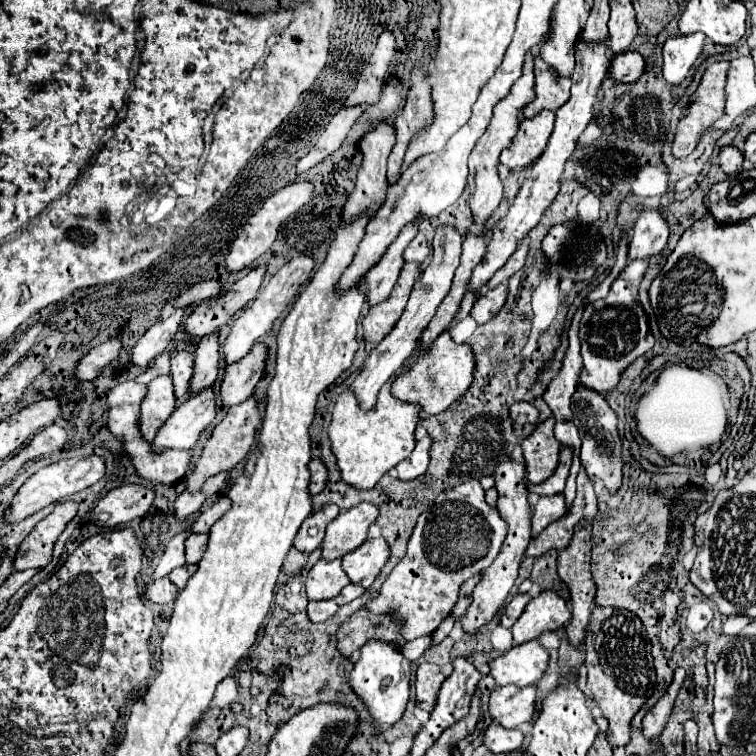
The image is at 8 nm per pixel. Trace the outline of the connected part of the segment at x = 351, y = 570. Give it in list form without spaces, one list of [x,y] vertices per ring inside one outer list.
[[[376,537],[366,539],[358,549],[346,553],[342,559],[342,567],[352,583],[358,583],[368,589],[388,559],[390,559],[390,547],[386,539]]]

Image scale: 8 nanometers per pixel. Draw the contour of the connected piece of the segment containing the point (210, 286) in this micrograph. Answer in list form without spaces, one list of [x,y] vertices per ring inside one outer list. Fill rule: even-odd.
[[[207,280],[202,283],[196,283],[194,287],[190,287],[188,291],[184,291],[182,295],[178,295],[176,299],[168,301],[166,307],[162,309],[160,320],[168,318],[176,309],[180,307],[190,307],[196,305],[200,301],[206,301],[220,293],[221,285],[218,280]]]

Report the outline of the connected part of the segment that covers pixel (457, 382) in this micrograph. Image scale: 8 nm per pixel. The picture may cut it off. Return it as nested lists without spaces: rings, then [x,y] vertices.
[[[440,333],[434,339],[434,345],[430,345],[430,349],[422,349],[422,353],[418,353],[418,361],[408,371],[394,379],[390,391],[394,393],[394,397],[406,403],[416,403],[426,413],[436,415],[450,407],[460,395],[464,395],[464,391],[472,383],[472,377],[474,377],[472,349],[468,345],[454,343],[448,333]]]

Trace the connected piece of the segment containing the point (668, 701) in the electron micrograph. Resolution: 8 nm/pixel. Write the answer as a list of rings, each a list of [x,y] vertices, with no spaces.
[[[676,667],[676,669],[674,669],[674,679],[672,679],[672,683],[668,685],[666,693],[664,693],[664,695],[658,699],[658,703],[642,717],[642,735],[644,735],[646,739],[656,739],[656,737],[660,737],[660,733],[664,731],[666,721],[668,721],[668,717],[670,717],[670,713],[672,713],[674,699],[676,699],[676,695],[678,695],[678,689],[680,689],[684,677],[686,677],[684,669]]]

